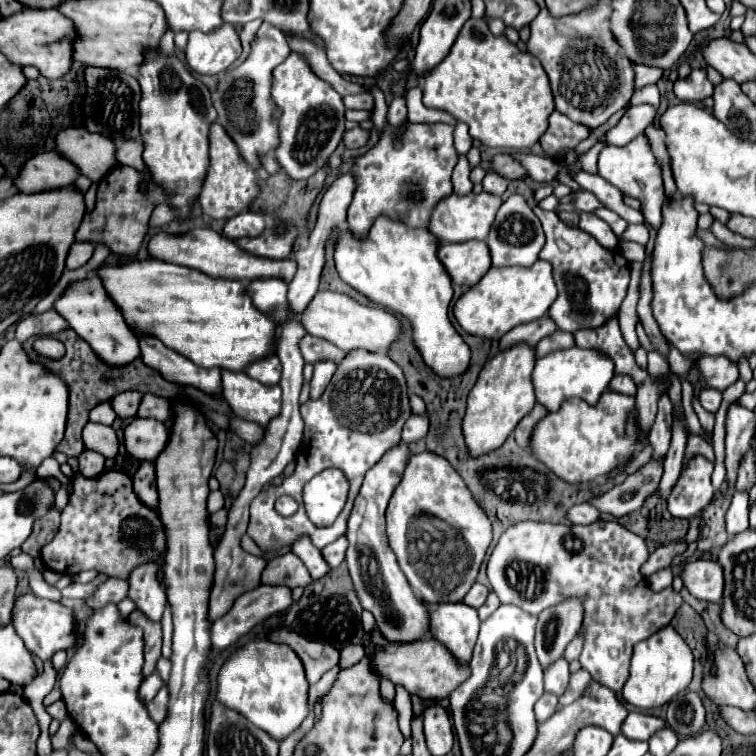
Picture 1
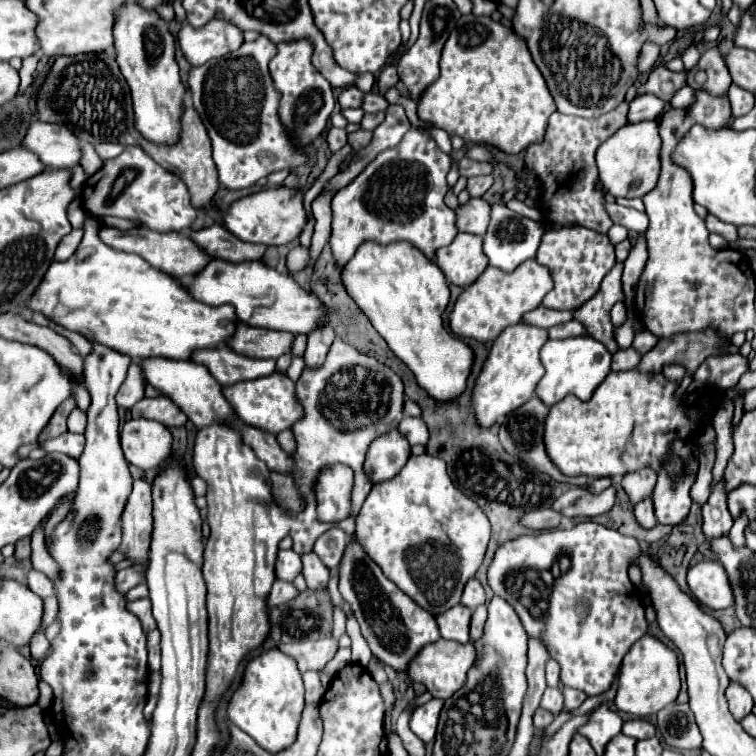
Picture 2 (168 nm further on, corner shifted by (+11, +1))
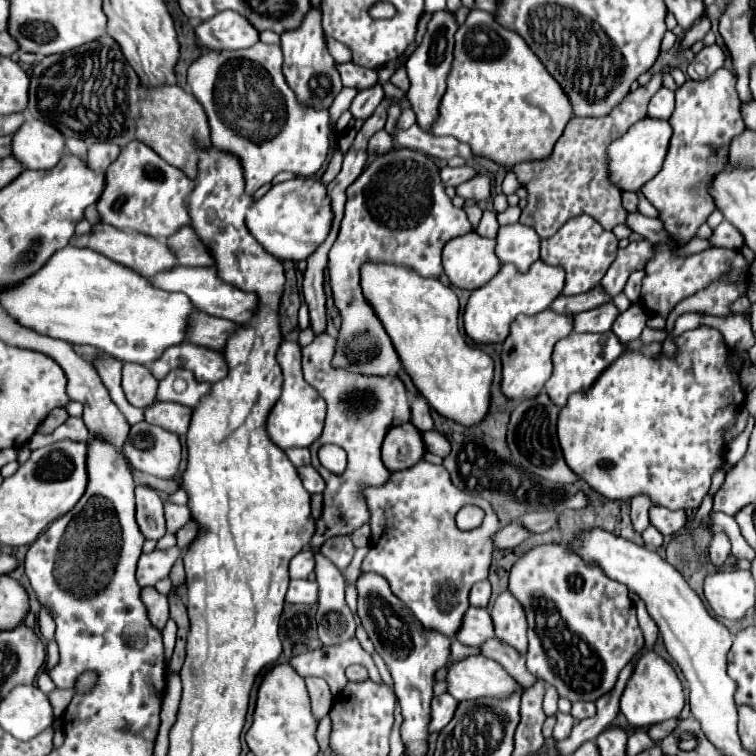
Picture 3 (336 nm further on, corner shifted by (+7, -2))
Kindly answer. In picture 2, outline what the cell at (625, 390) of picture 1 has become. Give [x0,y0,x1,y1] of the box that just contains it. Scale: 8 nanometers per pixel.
[611,346,641,372]

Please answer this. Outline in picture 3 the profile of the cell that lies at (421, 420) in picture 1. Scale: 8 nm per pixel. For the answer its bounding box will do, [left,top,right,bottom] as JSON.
[423,431,449,457]

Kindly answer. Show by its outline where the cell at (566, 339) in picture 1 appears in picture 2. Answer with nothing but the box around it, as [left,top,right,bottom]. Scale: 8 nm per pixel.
[549,320,585,338]

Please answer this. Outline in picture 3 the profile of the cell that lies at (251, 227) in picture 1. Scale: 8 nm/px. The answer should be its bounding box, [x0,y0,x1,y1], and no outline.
[245,177,333,263]

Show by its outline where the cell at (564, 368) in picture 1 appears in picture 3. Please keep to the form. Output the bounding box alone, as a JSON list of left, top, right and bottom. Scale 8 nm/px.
[545,331,623,407]

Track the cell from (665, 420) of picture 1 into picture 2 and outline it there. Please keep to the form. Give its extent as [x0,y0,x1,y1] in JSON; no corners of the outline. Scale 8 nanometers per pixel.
[621,468,657,506]

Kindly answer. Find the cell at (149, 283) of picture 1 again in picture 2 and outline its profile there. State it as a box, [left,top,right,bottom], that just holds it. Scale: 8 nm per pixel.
[25,218,237,360]

